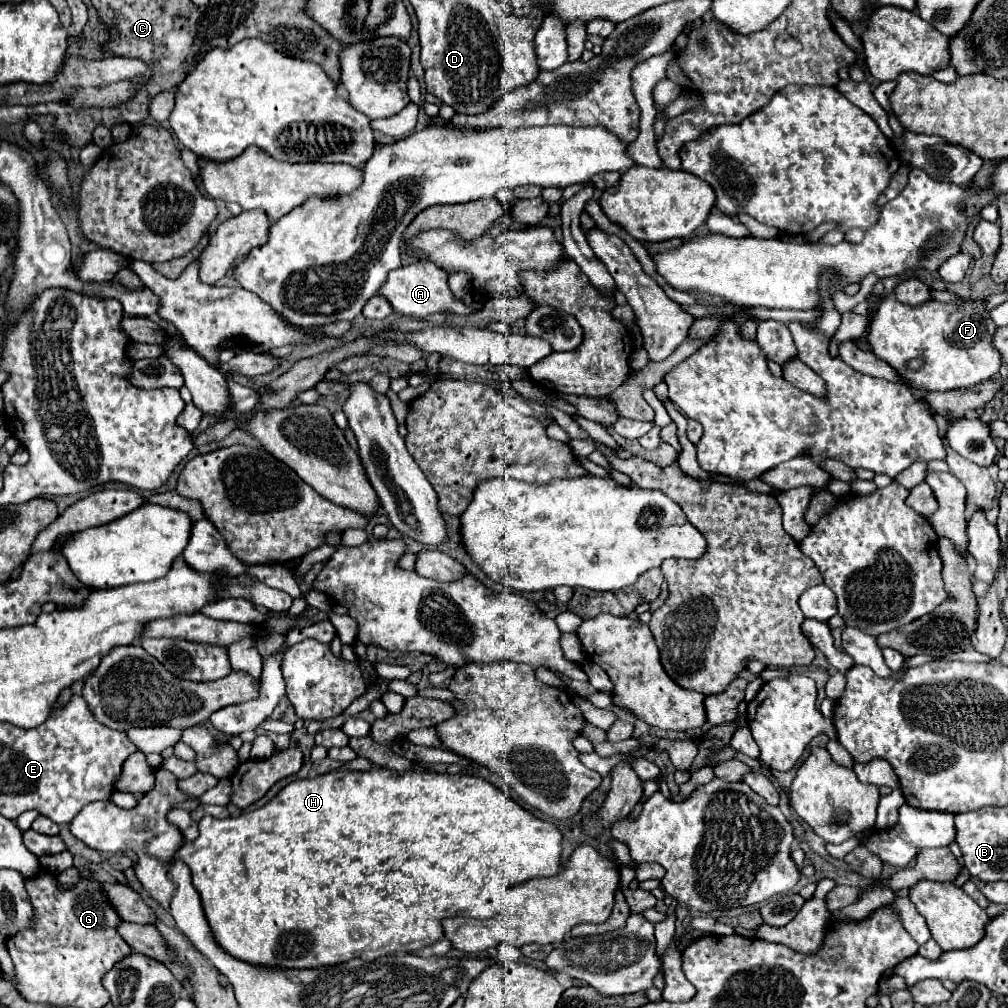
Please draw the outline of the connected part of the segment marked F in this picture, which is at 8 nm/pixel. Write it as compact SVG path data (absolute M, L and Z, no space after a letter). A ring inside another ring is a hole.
M886 297L872 313L866 341L872 355L892 365L910 389L952 391L978 385L998 373L1002 363L1000 353L992 349L992 331L996 325L984 309L984 301L964 301L962 305L928 301L920 307L908 307ZM910 359L918 359L920 369L910 371Z

